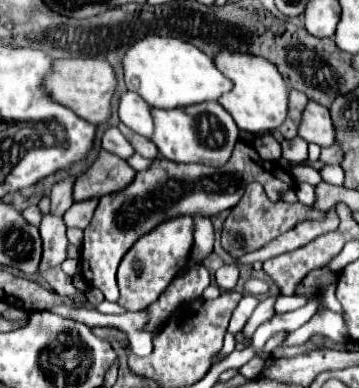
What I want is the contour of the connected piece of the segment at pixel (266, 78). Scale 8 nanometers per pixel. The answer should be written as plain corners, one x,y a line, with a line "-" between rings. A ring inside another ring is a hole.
221,49
213,57
213,63
233,83
231,91
219,97
219,103
235,119
239,129
255,133
255,135
263,135
285,121
289,87
283,81
283,77
279,77
279,71
275,69
275,65
271,65
263,57
255,57
249,53
235,53
231,49

